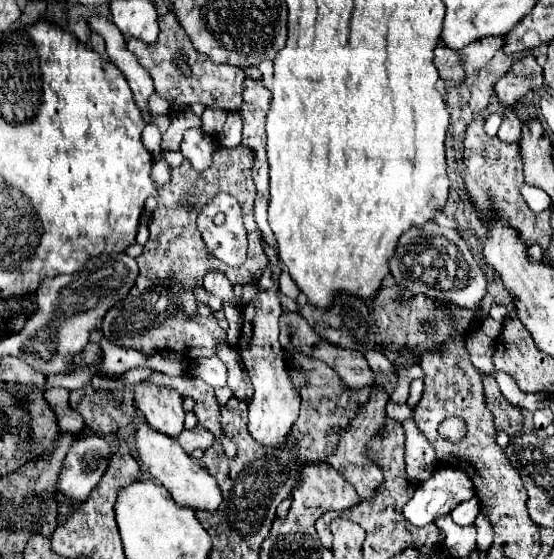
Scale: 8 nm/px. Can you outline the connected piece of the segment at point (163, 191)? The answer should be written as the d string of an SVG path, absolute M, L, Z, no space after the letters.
M244 146L236 148L216 148L214 160L208 166L208 170L192 170L190 162L182 162L172 170L172 178L168 184L164 184L158 192L158 208L152 214L150 220L150 240L144 246L144 252L136 258L140 266L140 274L136 280L136 286L130 290L126 298L120 300L120 306L110 308L104 316L102 332L104 338L116 346L130 346L140 350L146 356L154 356L158 352L174 352L182 358L202 358L214 354L214 342L224 340L226 332L218 324L214 312L198 302L198 312L194 316L186 316L180 310L180 290L194 290L196 286L202 286L202 278L208 270L222 270L222 274L232 276L236 284L248 284L252 280L258 280L262 270L266 268L268 260L262 250L262 240L258 238L258 226L250 226L252 222L246 222L248 230L248 258L244 262L244 270L230 268L222 264L218 258L208 254L208 248L204 246L202 234L196 226L196 216L200 214L202 206L216 196L218 192L236 194L238 190L254 190L252 182L252 166L254 166L254 154L252 150Z

